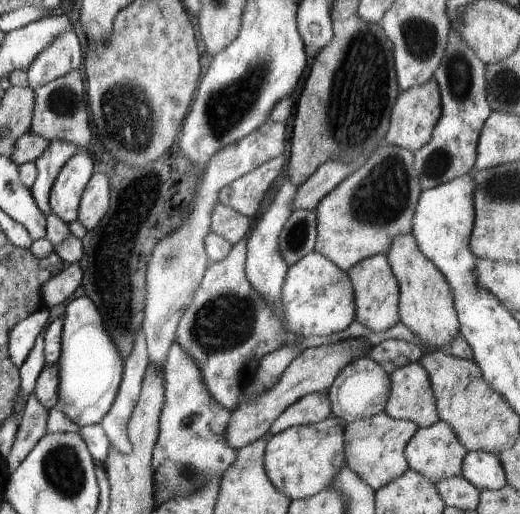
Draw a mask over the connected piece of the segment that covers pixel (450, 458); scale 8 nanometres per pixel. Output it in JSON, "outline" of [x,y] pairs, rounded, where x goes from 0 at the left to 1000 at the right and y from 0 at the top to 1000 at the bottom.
{"outline":[[[844,819],[825,831],[804,833],[779,868],[777,887],[792,914],[804,916],[838,942],[850,932],[887,926],[888,897],[898,879],[867,831],[856,821]]]}

